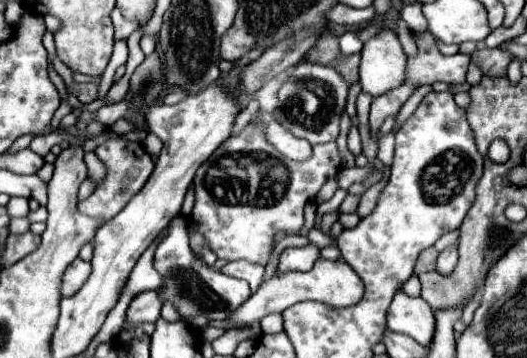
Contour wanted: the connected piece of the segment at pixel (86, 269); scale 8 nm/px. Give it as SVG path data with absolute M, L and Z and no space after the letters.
M74 259L66 273L64 273L64 281L62 281L62 297L68 297L68 295L74 295L84 283L86 279L90 277L90 271L92 271L92 265L88 261L82 261L82 259Z

